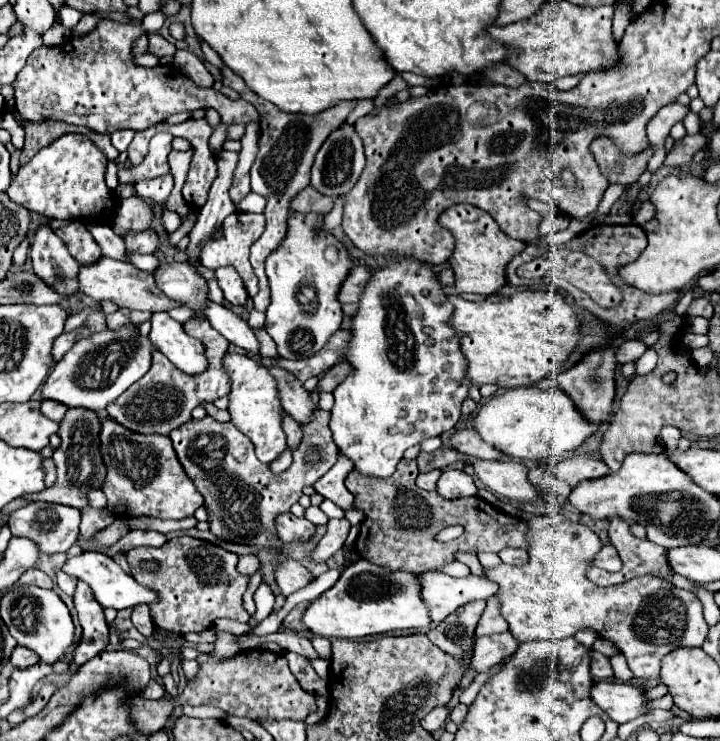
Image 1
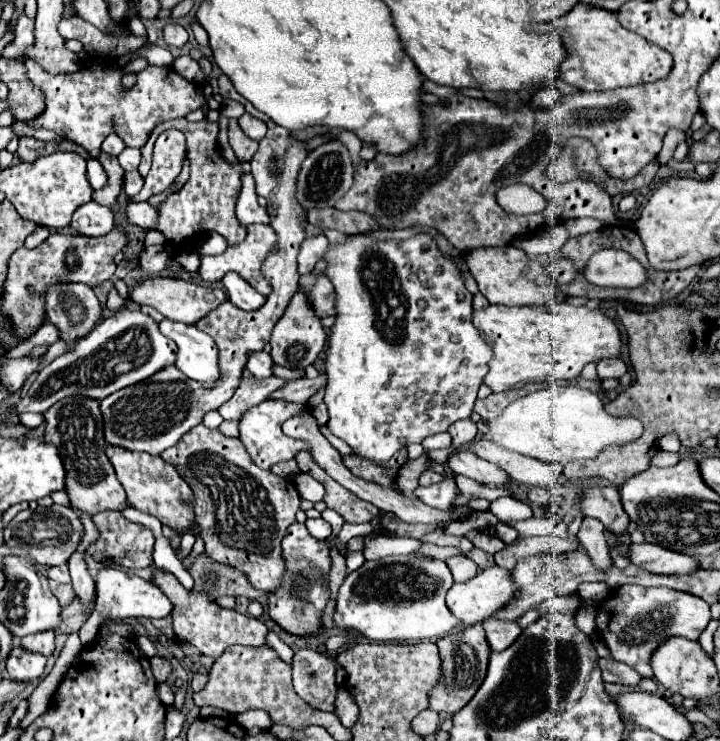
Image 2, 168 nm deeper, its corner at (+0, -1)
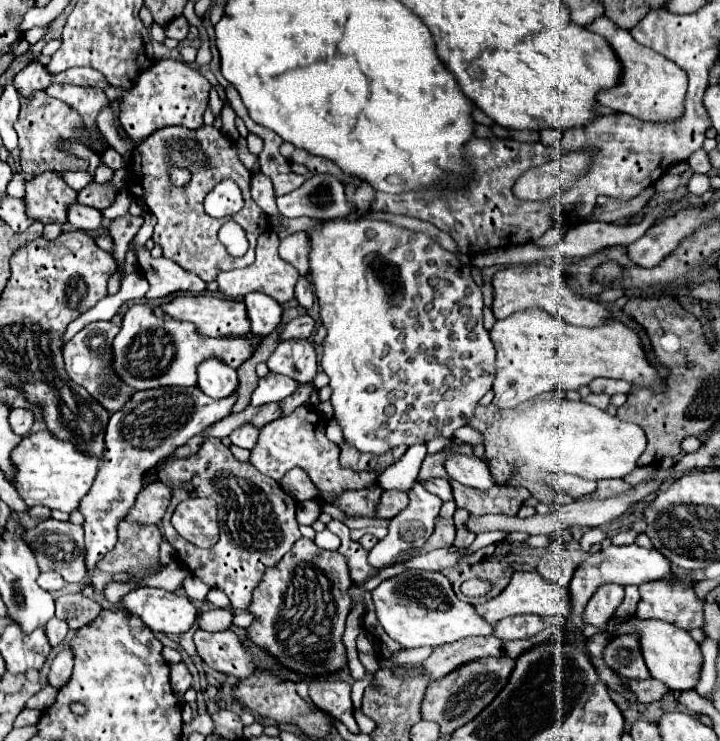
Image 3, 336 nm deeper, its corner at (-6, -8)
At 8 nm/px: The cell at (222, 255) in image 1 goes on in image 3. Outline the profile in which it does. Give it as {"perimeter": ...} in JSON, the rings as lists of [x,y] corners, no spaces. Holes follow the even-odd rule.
{"perimeter":[[[265,232],[259,236],[259,248],[257,248],[257,258],[253,264],[245,266],[245,268],[237,268],[237,270],[227,270],[227,272],[219,272],[217,274],[217,284],[219,284],[219,292],[223,292],[225,296],[245,296],[247,292],[259,290],[271,298],[275,298],[279,304],[285,304],[289,300],[295,298],[295,284],[299,278],[299,272],[295,266],[291,266],[289,262],[285,262],[279,254],[279,238],[275,232]]]}

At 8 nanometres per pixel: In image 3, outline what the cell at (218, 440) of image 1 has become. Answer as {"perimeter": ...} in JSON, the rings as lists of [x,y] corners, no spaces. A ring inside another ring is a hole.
{"perimeter":[[[205,438],[193,456],[165,460],[157,466],[157,480],[173,492],[171,504],[163,516],[163,534],[175,548],[177,558],[209,588],[225,592],[231,600],[231,608],[247,610],[253,600],[253,590],[261,584],[265,570],[273,568],[301,538],[297,500],[293,500],[293,496],[279,486],[279,482],[257,472],[249,462],[237,460],[219,438]],[[183,484],[193,484],[195,490],[187,492]],[[191,496],[209,496],[217,502],[219,540],[211,548],[191,544],[171,526],[175,506]]]}

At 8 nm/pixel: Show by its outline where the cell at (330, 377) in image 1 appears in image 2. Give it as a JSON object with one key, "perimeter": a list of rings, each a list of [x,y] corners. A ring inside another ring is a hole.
{"perimeter":[[[321,373],[317,379],[297,379],[289,381],[283,387],[279,387],[275,393],[271,393],[269,399],[283,399],[283,401],[293,401],[293,403],[307,403],[309,397],[327,383],[327,377]]]}

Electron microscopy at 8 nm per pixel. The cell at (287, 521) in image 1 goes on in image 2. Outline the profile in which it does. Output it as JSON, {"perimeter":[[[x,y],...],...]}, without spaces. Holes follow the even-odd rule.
{"perimeter":[[[293,523],[287,529],[287,535],[283,539],[283,559],[287,565],[283,585],[271,591],[267,599],[267,615],[283,631],[297,637],[311,637],[323,629],[321,617],[329,601],[329,587],[327,587],[327,575],[331,569],[329,551],[331,551],[329,543],[311,537],[303,523]]]}

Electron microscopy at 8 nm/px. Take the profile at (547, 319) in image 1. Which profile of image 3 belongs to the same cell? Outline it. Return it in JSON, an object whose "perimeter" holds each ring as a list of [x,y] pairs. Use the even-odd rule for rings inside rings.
{"perimeter":[[[517,312],[497,320],[489,330],[497,350],[497,378],[493,382],[493,404],[499,408],[515,408],[521,402],[549,390],[577,390],[593,378],[619,378],[651,390],[663,388],[663,378],[645,360],[641,340],[619,320],[605,320],[595,328],[579,328],[549,316],[547,312]]]}

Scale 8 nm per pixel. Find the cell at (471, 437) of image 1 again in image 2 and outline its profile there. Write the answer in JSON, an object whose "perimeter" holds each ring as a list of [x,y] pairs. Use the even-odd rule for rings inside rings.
{"perimeter":[[[485,439],[473,441],[469,449],[481,459],[499,465],[515,483],[523,483],[527,487],[555,487],[563,473],[563,465],[531,459]]]}

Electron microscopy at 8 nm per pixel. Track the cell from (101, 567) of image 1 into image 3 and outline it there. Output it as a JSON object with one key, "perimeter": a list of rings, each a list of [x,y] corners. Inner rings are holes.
{"perimeter":[[[137,588],[121,598],[121,608],[139,616],[153,632],[183,634],[191,628],[197,610],[185,596],[161,588]]]}

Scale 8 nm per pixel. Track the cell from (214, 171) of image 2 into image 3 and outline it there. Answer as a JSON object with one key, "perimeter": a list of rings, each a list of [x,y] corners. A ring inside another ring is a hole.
{"perimeter":[[[169,126],[169,128],[157,130],[147,140],[143,140],[143,144],[135,148],[133,160],[127,172],[131,174],[127,178],[129,192],[135,198],[145,200],[149,210],[157,216],[153,242],[163,248],[165,258],[181,264],[181,268],[197,274],[205,282],[215,280],[217,272],[221,270],[249,266],[255,260],[257,238],[261,232],[269,228],[269,222],[267,222],[267,214],[263,214],[263,210],[253,202],[249,194],[251,172],[241,164],[241,160],[237,158],[235,146],[229,142],[229,138],[223,136],[223,132],[219,132],[213,126],[201,126],[197,130],[189,130],[183,126]],[[165,152],[169,152],[173,160],[177,160],[177,164],[185,164],[185,168],[189,168],[193,178],[183,188],[173,188],[169,184],[167,172],[165,172]],[[223,180],[233,180],[241,188],[243,200],[245,200],[245,206],[241,208],[241,212],[231,216],[237,224],[243,226],[249,238],[249,250],[241,258],[231,256],[217,238],[217,232],[223,226],[225,218],[211,218],[203,210],[203,198]]]}

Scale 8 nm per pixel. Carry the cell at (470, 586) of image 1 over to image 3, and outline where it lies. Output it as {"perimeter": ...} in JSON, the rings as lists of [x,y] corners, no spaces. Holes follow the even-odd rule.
{"perimeter":[[[513,572],[511,582],[507,584],[507,588],[483,602],[483,604],[475,604],[473,606],[475,612],[487,620],[489,624],[497,624],[499,620],[507,618],[507,616],[515,616],[515,614],[559,614],[559,616],[569,616],[569,590],[567,588],[557,588],[555,584],[545,584],[545,580],[541,580],[541,576],[537,576],[535,572]]]}

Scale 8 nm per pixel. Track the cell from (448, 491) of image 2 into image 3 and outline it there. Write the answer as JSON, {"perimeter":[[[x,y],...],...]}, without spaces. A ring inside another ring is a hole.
{"perimeter":[[[415,482],[415,486],[411,488],[409,492],[409,506],[397,514],[393,520],[391,520],[391,526],[389,526],[389,534],[379,540],[371,550],[369,550],[369,564],[375,566],[375,568],[381,568],[381,566],[387,566],[395,560],[395,556],[401,552],[401,550],[407,550],[407,548],[413,548],[413,546],[421,546],[421,540],[427,540],[429,534],[433,532],[435,528],[435,516],[439,514],[439,508],[441,508],[441,498],[439,496],[433,496],[429,494],[419,482]]]}

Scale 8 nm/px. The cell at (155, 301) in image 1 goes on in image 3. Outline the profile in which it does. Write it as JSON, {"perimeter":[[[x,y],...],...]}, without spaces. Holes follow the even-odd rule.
{"perimeter":[[[181,294],[167,304],[161,304],[161,310],[175,320],[195,324],[201,336],[245,334],[251,330],[241,300],[225,300],[207,294]]]}

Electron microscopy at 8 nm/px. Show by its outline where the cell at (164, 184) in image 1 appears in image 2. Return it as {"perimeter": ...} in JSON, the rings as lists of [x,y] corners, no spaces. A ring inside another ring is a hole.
{"perimeter":[[[137,171],[125,173],[125,193],[127,193],[129,197],[137,195],[137,193],[141,191],[141,187],[143,187],[143,177],[139,177]]]}

